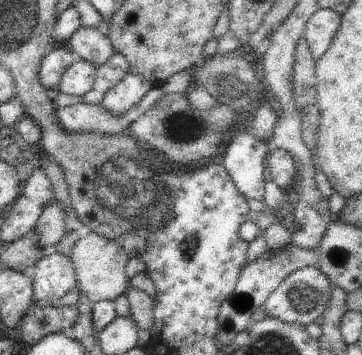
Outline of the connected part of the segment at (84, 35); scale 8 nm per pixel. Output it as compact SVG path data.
M89 27L77 29L63 47L97 67L104 65L115 51L106 30Z

